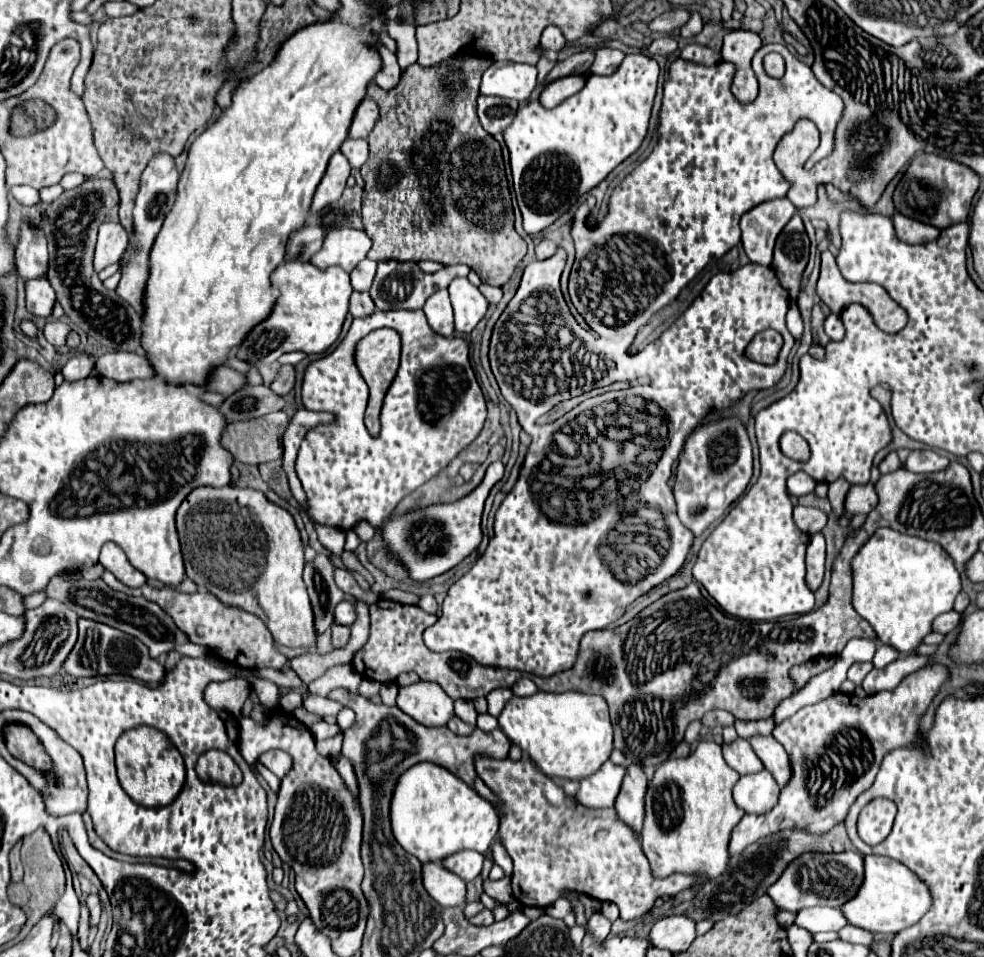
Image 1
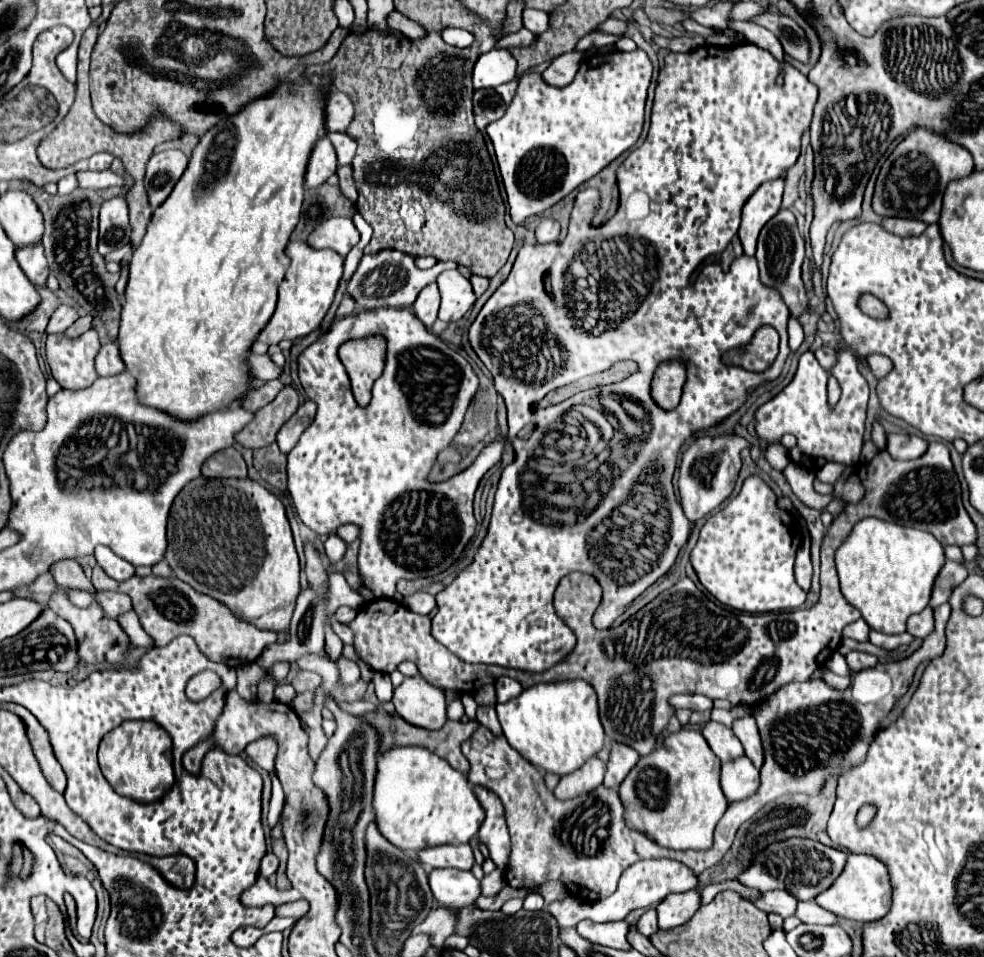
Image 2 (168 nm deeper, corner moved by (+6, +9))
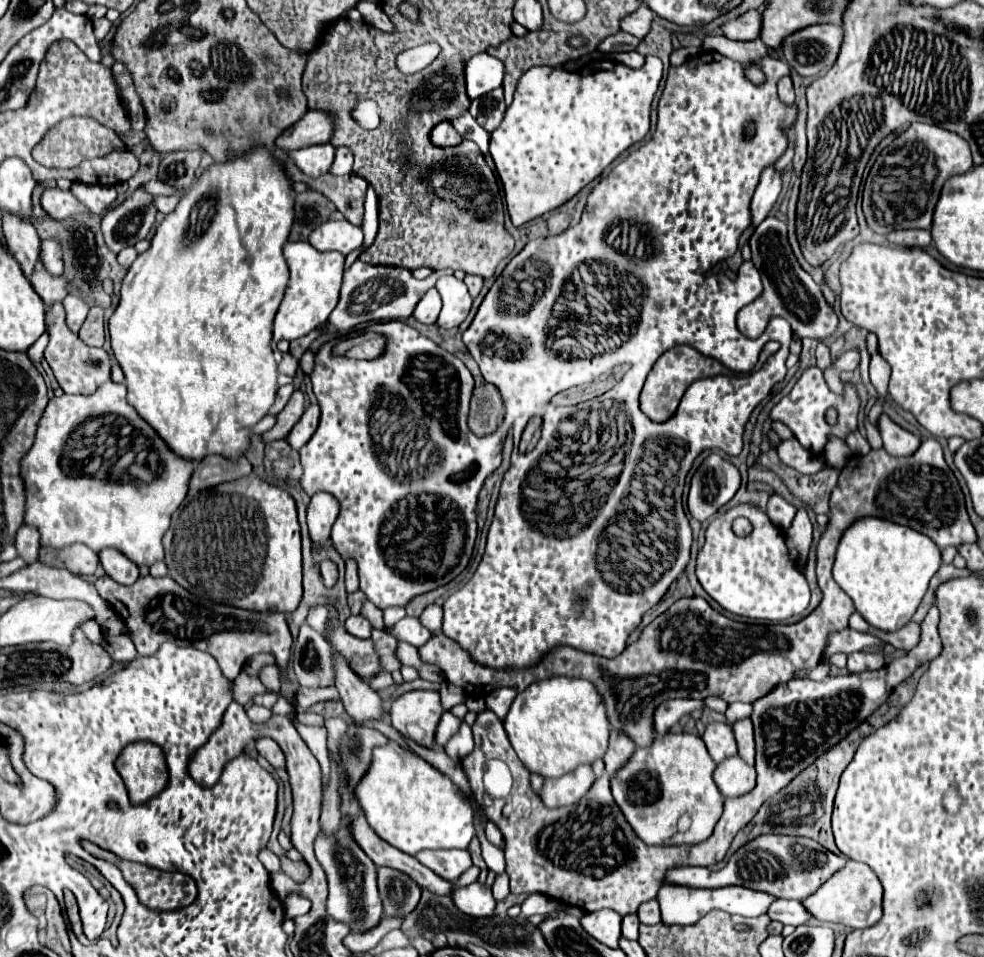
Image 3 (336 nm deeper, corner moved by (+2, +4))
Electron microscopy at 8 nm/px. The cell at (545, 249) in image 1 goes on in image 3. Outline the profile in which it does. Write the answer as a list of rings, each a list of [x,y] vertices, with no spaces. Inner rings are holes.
[[[553,213],[547,221],[547,229],[549,229],[549,235],[559,235],[563,233],[567,227],[569,227],[569,221],[571,217],[565,215],[565,213]]]

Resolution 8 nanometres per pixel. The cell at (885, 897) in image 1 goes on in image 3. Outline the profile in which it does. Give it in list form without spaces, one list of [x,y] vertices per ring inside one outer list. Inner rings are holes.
[[[847,861],[847,865],[835,873],[817,893],[803,901],[807,911],[817,920],[831,929],[847,929],[849,933],[855,929],[865,929],[875,925],[883,915],[883,887],[873,869],[859,861]]]

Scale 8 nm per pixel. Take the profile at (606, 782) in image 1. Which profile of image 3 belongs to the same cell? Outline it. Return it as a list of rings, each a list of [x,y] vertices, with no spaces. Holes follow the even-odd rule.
[[[579,765],[579,769],[557,777],[545,779],[543,789],[539,791],[543,803],[547,807],[565,807],[579,801],[595,783],[595,773],[591,765]]]

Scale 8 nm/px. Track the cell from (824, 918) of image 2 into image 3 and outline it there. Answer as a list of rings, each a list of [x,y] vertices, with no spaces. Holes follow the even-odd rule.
[[[787,899],[775,901],[769,907],[767,915],[775,921],[781,921],[783,925],[793,925],[793,927],[809,923],[809,919],[811,919],[811,913],[807,913],[807,909],[803,909],[803,903],[793,901],[793,899],[791,901],[787,901]]]

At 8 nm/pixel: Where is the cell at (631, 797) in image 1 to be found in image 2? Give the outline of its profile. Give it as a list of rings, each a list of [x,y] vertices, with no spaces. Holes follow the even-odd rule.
[[[609,742],[609,762],[607,762],[607,772],[605,772],[605,782],[607,788],[619,788],[623,782],[623,776],[637,764],[639,754],[619,742]]]

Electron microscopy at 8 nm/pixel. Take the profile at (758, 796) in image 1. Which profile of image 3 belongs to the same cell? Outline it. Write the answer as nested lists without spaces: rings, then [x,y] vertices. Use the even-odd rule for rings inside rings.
[[[735,755],[717,765],[713,779],[723,797],[739,797],[755,787],[755,769]]]

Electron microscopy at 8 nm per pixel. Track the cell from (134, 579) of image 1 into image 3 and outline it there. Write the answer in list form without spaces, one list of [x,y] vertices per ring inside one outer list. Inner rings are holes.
[[[103,549],[99,553],[99,561],[105,569],[105,573],[115,579],[121,585],[131,585],[139,577],[139,569],[133,561],[129,561],[121,551],[117,549]]]

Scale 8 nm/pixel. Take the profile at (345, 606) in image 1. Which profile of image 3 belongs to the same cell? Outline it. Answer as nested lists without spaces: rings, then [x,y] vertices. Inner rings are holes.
[[[351,615],[347,621],[345,621],[345,629],[359,637],[359,639],[369,639],[371,637],[371,623],[363,617],[363,615]]]

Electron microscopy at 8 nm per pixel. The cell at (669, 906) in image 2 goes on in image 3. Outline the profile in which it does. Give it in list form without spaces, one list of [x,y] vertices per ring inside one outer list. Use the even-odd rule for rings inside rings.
[[[663,885],[663,889],[659,889],[657,901],[661,905],[663,923],[693,925],[703,915],[707,915],[711,909],[723,909],[727,913],[735,913],[735,915],[743,915],[743,917],[765,915],[771,901],[775,901],[775,897],[771,897],[769,893],[763,893],[763,891],[753,891],[753,889],[737,887],[737,885],[721,887],[721,889],[687,889],[687,887],[679,887],[679,885]]]

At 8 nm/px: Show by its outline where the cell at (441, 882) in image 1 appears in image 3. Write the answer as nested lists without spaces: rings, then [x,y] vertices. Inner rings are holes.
[[[479,881],[465,887],[455,885],[451,891],[451,899],[459,911],[471,917],[489,917],[493,915],[495,909],[495,899],[491,895],[491,889]]]

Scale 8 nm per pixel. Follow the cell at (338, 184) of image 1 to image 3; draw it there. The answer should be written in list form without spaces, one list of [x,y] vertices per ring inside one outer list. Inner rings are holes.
[[[325,143],[325,145],[311,145],[303,147],[297,151],[291,151],[291,159],[295,159],[297,167],[307,175],[307,177],[321,177],[329,173],[333,159],[335,159],[335,147]]]

